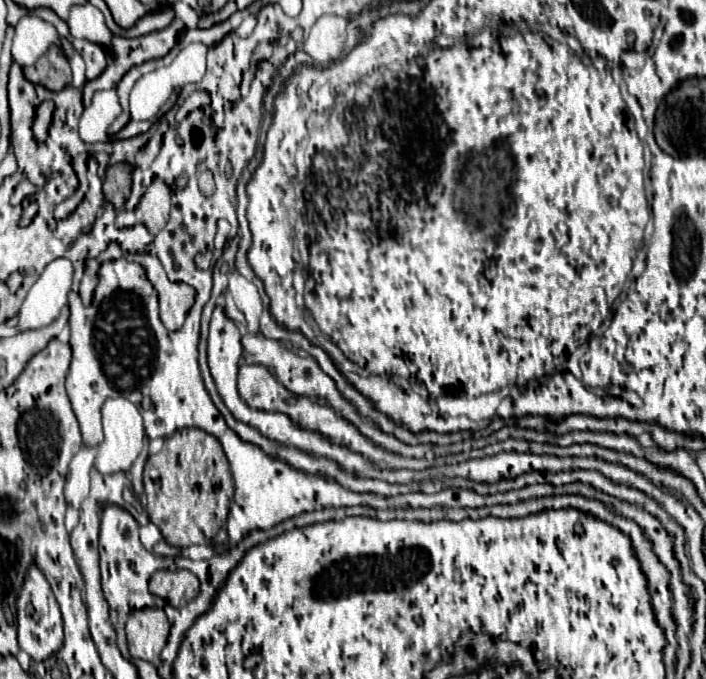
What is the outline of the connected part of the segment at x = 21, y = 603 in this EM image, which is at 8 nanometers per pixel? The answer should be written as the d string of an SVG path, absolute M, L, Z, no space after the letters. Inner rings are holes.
M31 563L23 581L23 589L17 597L17 639L19 647L29 653L35 661L43 661L53 655L63 645L63 627L61 627L61 611L51 591L51 585L43 577L41 569Z

